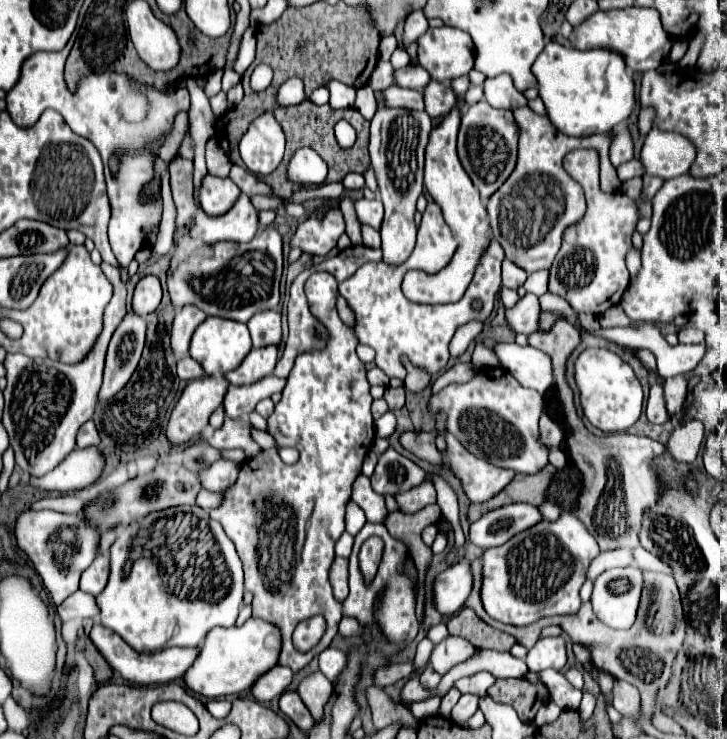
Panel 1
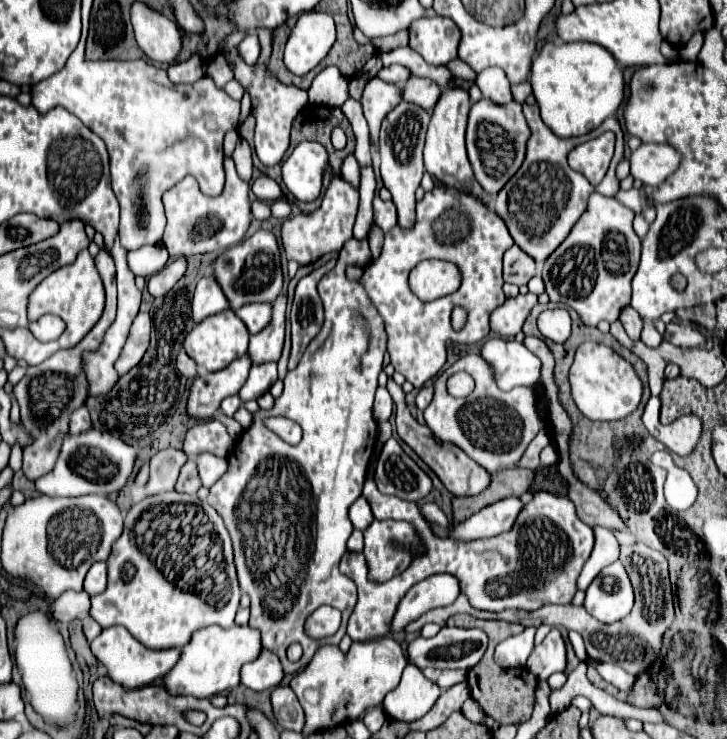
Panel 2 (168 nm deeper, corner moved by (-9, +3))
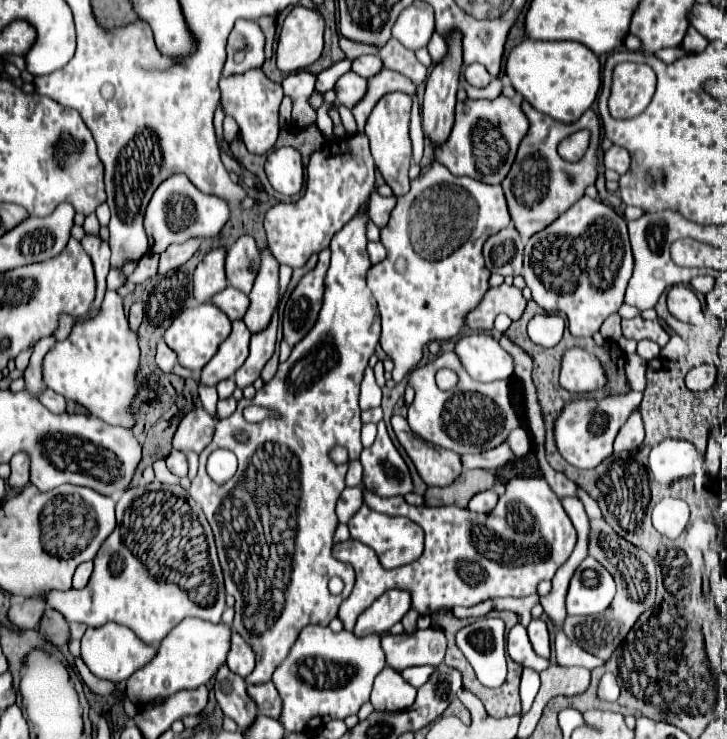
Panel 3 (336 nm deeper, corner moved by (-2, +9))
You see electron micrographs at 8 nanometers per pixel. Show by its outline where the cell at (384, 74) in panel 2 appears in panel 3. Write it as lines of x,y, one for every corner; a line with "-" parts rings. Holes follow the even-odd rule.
361,55
357,59
353,59
353,65
351,65
351,71
355,71
357,75
361,77
373,77
375,73
381,71
381,59
377,55

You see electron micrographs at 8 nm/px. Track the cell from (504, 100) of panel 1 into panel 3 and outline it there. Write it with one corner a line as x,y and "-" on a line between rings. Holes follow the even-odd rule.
473,63
471,67
463,67
463,75
465,75
465,81
473,87
487,87
491,81
491,75
479,63

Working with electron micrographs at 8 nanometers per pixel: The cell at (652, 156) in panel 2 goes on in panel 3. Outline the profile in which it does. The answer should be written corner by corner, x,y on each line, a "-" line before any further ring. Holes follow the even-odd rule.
611,147
603,155
603,167
613,169
617,173
625,173
629,169
629,163
631,163
631,155
623,147

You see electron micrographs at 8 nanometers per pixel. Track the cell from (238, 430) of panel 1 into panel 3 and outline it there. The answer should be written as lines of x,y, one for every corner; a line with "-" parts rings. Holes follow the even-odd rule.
197,407
181,419
179,429
173,437
173,447
179,451
201,453
211,443
213,429
215,419
203,407

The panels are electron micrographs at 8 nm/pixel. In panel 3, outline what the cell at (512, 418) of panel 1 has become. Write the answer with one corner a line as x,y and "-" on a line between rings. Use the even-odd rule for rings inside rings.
455,353
437,355
437,359
433,359
431,363
415,367
409,373
409,387
413,387
415,391
415,399
407,409
407,423
411,431
423,441
429,441
443,449
451,449
459,455
493,449
505,441
511,429
521,427
521,419
517,417
509,399
507,381
475,381
467,375
-
443,367
455,371
459,377
457,385
449,391
441,391
435,385
435,373

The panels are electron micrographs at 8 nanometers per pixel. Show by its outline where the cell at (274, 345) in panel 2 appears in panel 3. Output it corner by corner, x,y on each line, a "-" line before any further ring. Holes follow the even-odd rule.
261,249
261,267
255,277
255,285
249,293
251,305
243,317
251,333
257,333
269,325
277,305
277,291
279,291
279,263
271,255
271,251

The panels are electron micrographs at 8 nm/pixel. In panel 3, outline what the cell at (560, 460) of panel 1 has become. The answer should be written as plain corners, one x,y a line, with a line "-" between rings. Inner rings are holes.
523,427
513,429
513,431
507,435
505,443
513,449
513,455
515,455
515,457
523,457
523,455
527,455
527,453
529,453
529,449
531,449
529,433
527,433

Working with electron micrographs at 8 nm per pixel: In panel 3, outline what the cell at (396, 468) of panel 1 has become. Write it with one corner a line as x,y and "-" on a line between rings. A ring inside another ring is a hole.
383,421
377,423
375,443
363,449
359,461
363,465
363,487
379,493
379,497
407,495
413,491
409,469
389,439

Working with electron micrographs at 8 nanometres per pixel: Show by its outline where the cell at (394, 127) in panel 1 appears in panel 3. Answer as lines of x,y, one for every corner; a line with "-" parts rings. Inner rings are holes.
387,93
381,97
371,111
365,133
371,141
371,153
375,159
377,169
383,173
387,185
399,197
409,191
409,165
411,165
411,139
409,139
409,111
411,111
411,97
405,93

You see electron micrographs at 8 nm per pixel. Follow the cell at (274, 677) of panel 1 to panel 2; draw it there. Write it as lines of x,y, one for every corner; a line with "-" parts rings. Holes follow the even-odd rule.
264,649
256,661
242,667
242,685
250,687
254,691
274,689
282,683
282,679
284,679
282,663
268,649

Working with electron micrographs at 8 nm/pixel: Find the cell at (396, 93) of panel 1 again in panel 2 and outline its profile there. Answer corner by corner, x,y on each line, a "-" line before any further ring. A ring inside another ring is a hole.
374,77
362,95
362,107
364,117
370,127
370,143
372,144
372,158
379,159
378,144
379,131
382,119
398,105
402,103
402,87
394,83
386,83
378,77

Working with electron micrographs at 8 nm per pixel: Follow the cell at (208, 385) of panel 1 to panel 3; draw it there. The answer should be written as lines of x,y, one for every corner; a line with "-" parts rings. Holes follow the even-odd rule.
243,321
231,323
231,335
219,345
215,357
203,367
201,383
217,385
221,379
229,379
245,363
249,355
249,329

